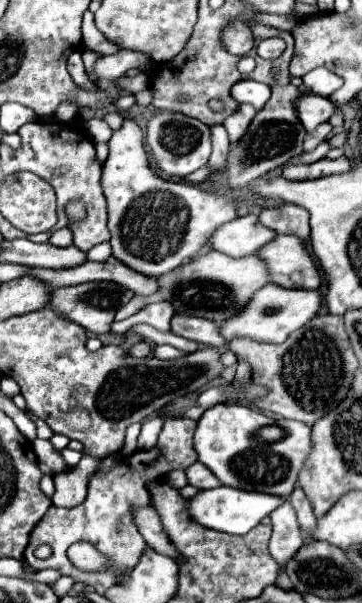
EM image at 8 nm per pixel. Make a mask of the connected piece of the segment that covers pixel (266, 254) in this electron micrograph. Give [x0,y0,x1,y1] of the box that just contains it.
[257,236,321,290]

